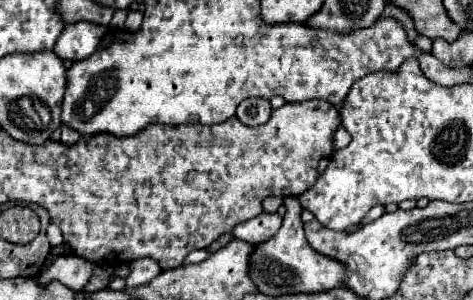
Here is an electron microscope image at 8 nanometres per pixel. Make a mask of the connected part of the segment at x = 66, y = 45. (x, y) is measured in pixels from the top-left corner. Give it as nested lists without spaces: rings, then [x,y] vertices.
[[[86,22],[66,26],[54,44],[54,54],[62,60],[84,60],[94,54],[104,32],[106,30],[98,30],[98,26],[86,26]]]

